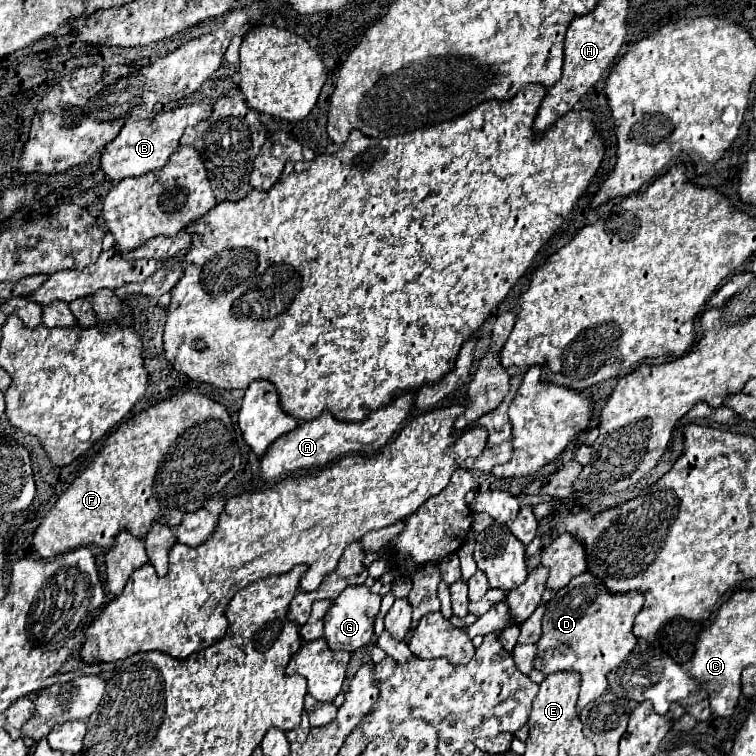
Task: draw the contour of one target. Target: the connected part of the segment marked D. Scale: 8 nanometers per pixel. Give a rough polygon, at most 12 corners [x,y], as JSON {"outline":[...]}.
{"outline":[[585,572],[557,590],[533,668],[581,676],[577,708],[635,648],[639,592]]}

